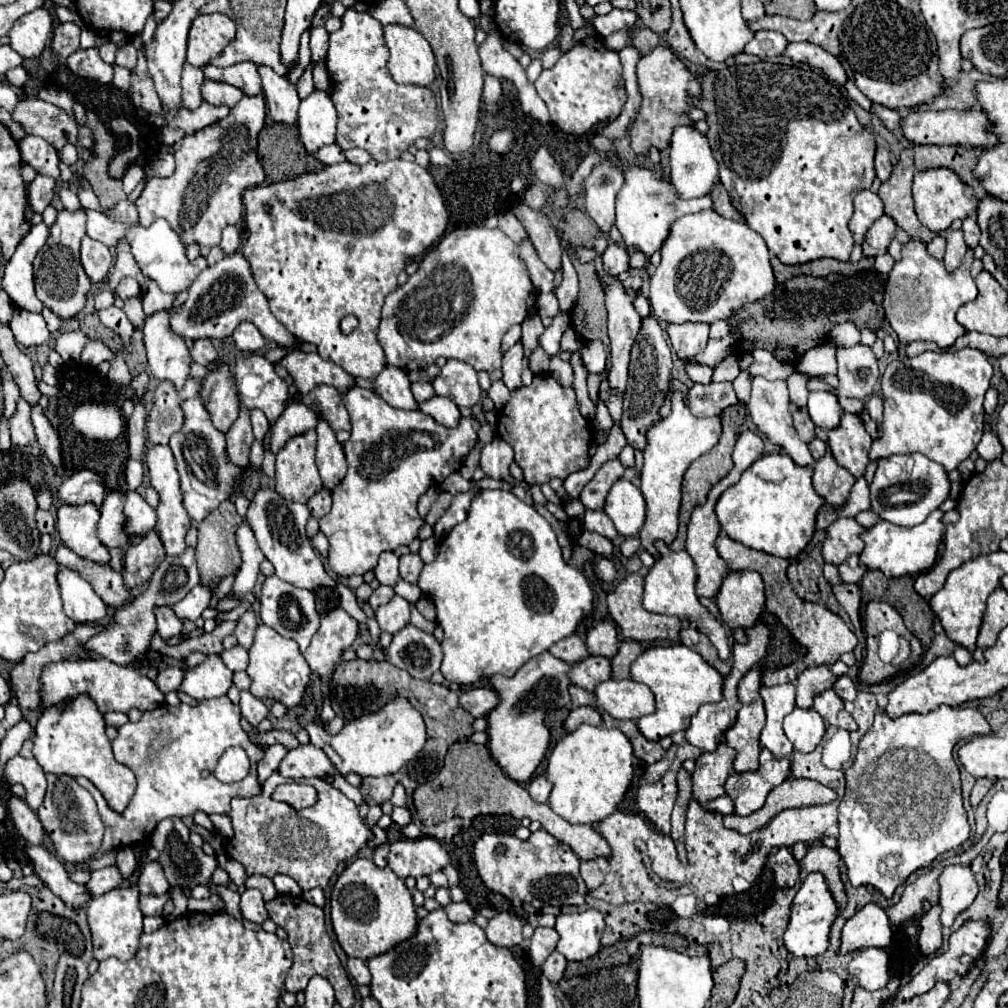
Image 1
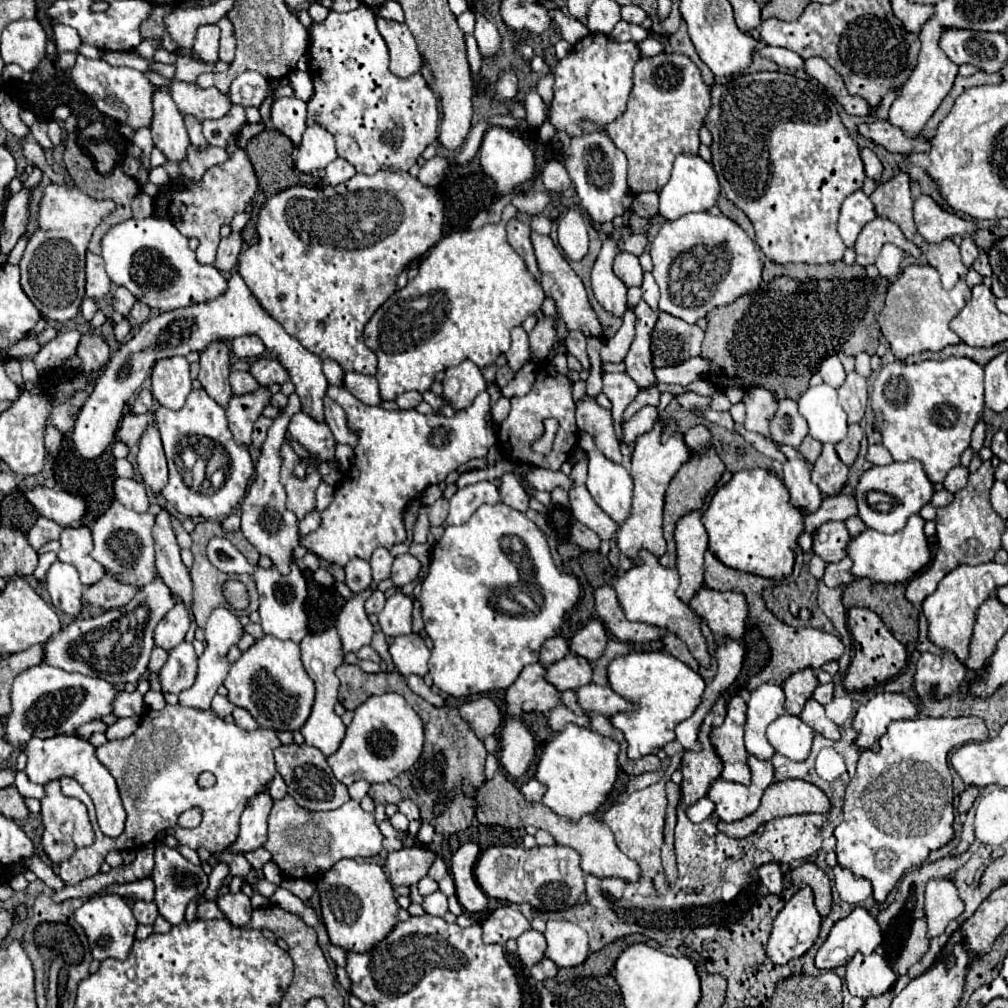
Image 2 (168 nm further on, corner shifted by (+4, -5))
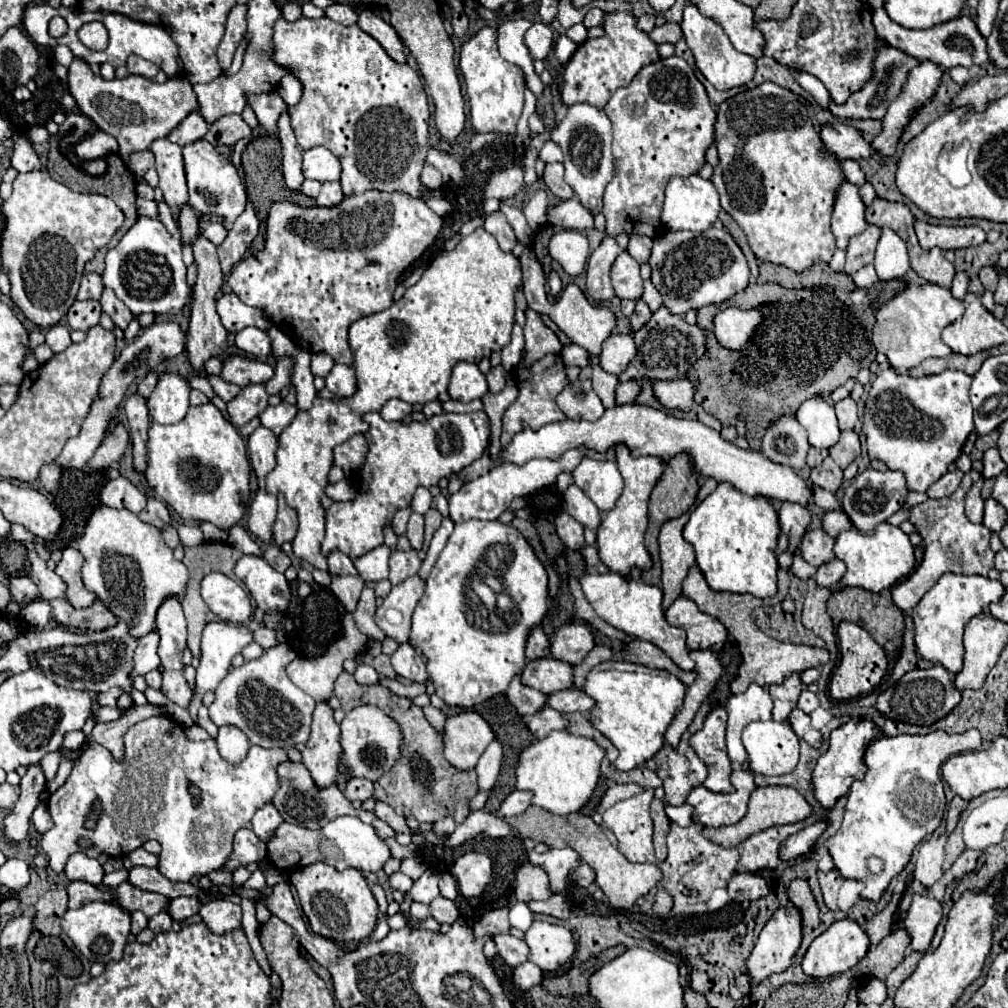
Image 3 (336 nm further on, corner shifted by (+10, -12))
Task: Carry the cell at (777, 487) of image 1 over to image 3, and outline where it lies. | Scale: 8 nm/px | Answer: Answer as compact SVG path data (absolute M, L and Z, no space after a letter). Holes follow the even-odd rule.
M733 485L719 487L691 513L683 537L695 547L697 565L715 591L773 597L777 593L777 511L767 497L747 497Z

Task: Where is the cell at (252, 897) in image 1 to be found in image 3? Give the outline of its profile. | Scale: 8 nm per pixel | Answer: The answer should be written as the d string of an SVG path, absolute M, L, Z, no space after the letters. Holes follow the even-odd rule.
M227 899L205 901L199 909L199 915L209 925L209 929L219 935L241 927L241 905L235 905Z

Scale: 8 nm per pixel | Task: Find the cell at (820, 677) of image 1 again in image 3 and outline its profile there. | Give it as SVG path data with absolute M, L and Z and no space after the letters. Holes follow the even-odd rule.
M797 673L787 677L781 685L769 685L769 695L775 703L775 721L787 721L789 713L797 707L797 699L803 687L805 685Z

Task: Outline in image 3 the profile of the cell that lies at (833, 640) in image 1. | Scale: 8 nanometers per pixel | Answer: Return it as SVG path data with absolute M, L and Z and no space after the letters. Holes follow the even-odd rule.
M697 565L691 567L687 579L683 581L683 595L693 599L703 613L709 613L709 615L717 617L727 627L729 635L739 643L739 651L743 655L743 663L739 667L737 679L731 683L731 691L735 695L737 693L745 693L747 685L751 685L751 683L757 683L761 687L773 685L773 683L781 683L785 677L791 677L793 673L803 673L805 669L811 669L811 667L823 667L829 661L829 651L827 649L783 643L783 641L777 641L777 639L765 635L755 625L755 621L751 619L751 609L757 603L761 603L761 599L751 597L747 593L743 593L743 595L739 595L739 593L715 593L707 585L707 581L703 581L703 573L699 573Z

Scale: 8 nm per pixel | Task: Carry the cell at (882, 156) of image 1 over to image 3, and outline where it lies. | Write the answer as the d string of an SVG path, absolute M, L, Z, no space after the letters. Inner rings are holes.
M843 161L841 163L843 167L843 175L845 175L845 181L853 183L853 185L863 185L866 180L865 171L861 169L861 165L857 161Z

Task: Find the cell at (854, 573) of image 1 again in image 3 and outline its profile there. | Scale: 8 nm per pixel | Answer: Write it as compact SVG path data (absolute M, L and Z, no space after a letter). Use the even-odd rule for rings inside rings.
M833 559L833 561L829 561L829 563L825 563L825 565L821 565L821 567L817 569L815 581L817 581L817 585L821 585L821 587L833 589L833 587L839 585L839 581L841 581L843 575L845 575L845 563L839 561L839 559Z

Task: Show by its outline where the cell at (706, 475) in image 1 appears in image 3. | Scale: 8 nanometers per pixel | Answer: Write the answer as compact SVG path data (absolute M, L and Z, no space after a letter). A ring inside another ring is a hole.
M679 453L671 461L667 461L667 469L665 469L663 477L659 479L659 483L655 485L655 489L651 493L651 499L649 499L649 527L647 527L647 533L645 533L645 545L647 545L647 549L653 557L653 567L647 571L647 575L649 575L649 577L645 577L647 583L659 585L659 581L661 581L661 559L659 559L659 543L657 543L661 525L669 519L675 519L675 517L681 517L683 513L687 513L691 509L691 505L695 503L697 491L699 491L697 473L695 473L687 453Z

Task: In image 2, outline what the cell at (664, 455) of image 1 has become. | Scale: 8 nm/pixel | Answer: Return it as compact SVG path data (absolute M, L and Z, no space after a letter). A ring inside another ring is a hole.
M655 422L655 426L635 438L633 446L633 456L631 456L631 476L633 476L633 504L627 520L619 524L617 528L617 548L631 558L633 562L637 560L637 552L641 548L649 550L655 556L665 554L665 538L663 538L663 504L665 504L665 490L675 476L675 472L689 460L689 448L683 442L681 434L675 434L667 442L661 444L661 426L663 422Z

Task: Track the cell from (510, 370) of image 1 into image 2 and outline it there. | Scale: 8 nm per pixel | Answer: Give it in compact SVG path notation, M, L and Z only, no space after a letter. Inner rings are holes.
M517 326L513 332L511 332L511 348L505 352L507 360L509 360L509 366L517 372L523 368L523 364L531 358L531 350L529 350L529 336L527 332Z

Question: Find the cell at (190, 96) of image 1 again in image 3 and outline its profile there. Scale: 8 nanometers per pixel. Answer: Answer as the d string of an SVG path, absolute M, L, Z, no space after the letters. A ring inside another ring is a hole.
M205 139L193 141L191 145L183 147L183 159L185 159L185 173L187 173L187 185L189 185L189 203L199 213L217 213L225 221L225 229L231 229L233 221L243 213L247 193L245 187L239 181L237 171L233 165Z

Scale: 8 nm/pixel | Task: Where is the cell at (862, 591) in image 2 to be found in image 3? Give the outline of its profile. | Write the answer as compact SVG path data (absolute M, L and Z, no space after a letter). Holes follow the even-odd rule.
M845 587L839 591L833 591L833 595L827 601L827 611L831 615L831 619L835 621L835 625L839 625L839 621L853 621L853 623L861 623L871 637L885 649L889 663L893 665L899 655L901 655L901 647L903 647L903 629L905 629L905 619L899 607L895 607L895 603L891 601L891 591L885 589L881 593L871 593L867 589L859 589L859 587Z

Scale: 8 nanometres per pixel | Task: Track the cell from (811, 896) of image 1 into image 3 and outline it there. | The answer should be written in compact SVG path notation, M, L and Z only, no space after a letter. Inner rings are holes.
M787 905L787 907L779 907L773 917L767 921L767 925L761 929L761 935L757 939L757 945L747 961L747 969L749 969L749 975L751 975L751 981L753 983L761 983L765 981L767 977L771 977L773 973L781 973L785 971L791 963L793 963L793 957L801 945L801 913L799 909L795 909L795 905Z

